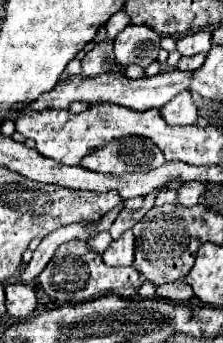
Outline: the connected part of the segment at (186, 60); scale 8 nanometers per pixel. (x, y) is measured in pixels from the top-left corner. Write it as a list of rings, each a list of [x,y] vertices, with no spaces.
[[[194,54],[194,56],[182,56],[178,62],[180,70],[196,70],[202,66],[202,60],[206,58],[206,54]]]

